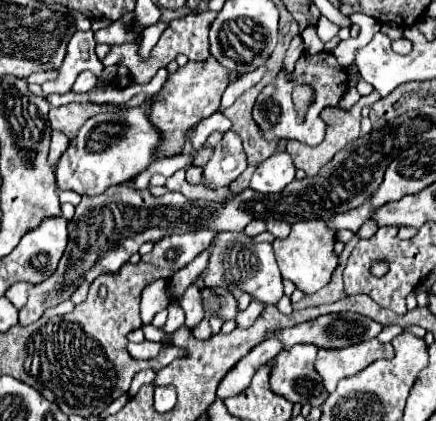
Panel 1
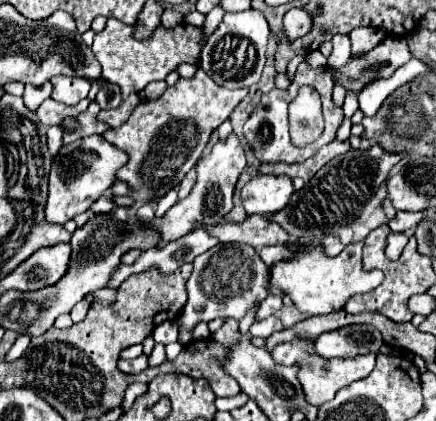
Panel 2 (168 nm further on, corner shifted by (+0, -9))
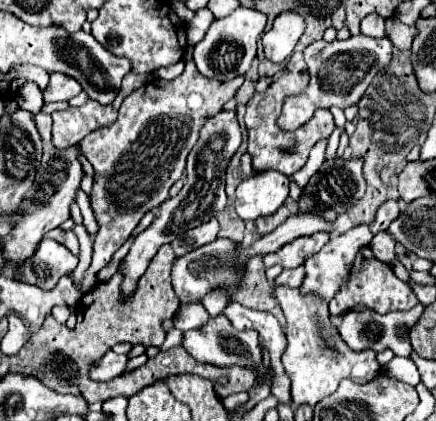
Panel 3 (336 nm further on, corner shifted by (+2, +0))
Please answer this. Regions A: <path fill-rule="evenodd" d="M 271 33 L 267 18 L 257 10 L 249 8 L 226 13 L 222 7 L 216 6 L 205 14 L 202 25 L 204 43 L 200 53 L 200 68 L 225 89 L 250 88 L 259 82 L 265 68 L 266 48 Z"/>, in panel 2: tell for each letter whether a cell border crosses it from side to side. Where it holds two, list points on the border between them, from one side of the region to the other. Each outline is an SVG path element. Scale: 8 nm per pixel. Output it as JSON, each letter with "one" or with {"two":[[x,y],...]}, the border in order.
{"A":{"two":[[225,11],[220,23],[204,42]]}}

